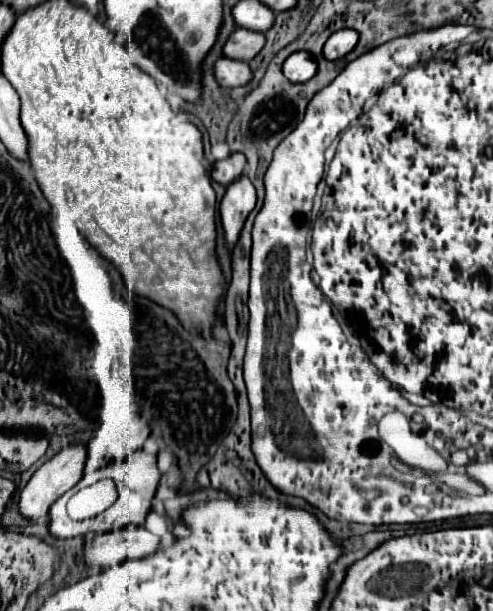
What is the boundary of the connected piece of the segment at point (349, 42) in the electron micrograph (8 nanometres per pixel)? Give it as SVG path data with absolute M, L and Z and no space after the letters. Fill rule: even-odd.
M354 29L336 31L334 35L330 35L330 39L324 45L324 57L330 61L342 59L356 47L356 43L358 43L358 33Z

